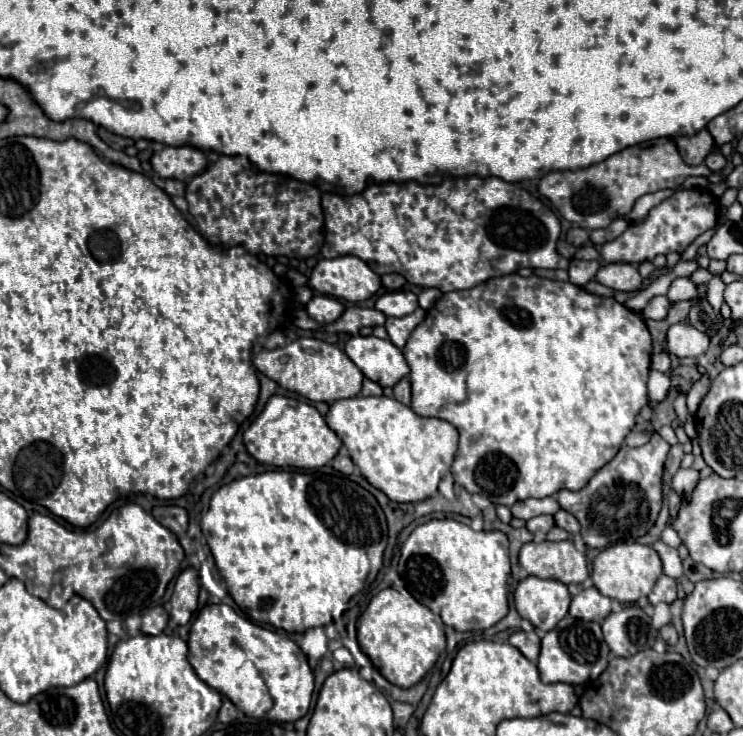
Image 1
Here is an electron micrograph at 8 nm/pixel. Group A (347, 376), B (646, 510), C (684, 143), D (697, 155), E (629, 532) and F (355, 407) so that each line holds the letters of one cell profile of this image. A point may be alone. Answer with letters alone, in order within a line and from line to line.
A
B E
C D
F

